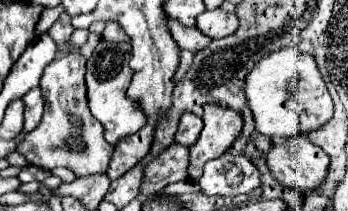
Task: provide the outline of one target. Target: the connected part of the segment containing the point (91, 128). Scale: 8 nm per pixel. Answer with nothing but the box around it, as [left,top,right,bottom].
[16,54,114,178]

